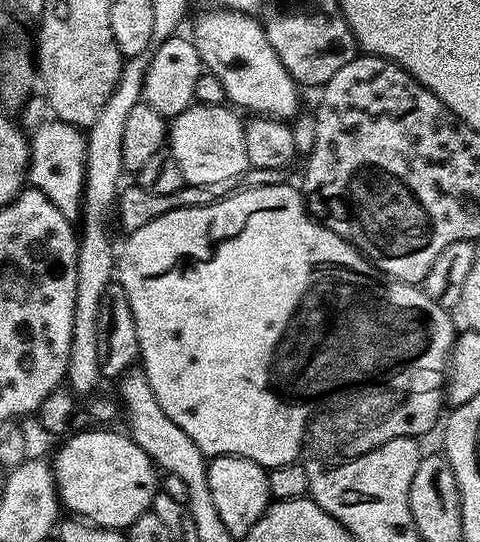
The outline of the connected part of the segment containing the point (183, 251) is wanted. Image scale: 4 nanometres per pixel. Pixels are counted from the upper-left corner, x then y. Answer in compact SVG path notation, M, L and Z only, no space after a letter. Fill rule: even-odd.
M285 184L236 190L202 208L178 208L166 212L166 216L150 220L146 228L138 228L138 232L127 235L123 240L124 247L120 246L118 250L118 285L126 292L126 300L130 300L130 312L134 316L140 345L139 365L146 380L150 380L150 388L154 388L154 396L158 396L158 404L162 404L162 412L166 412L166 416L170 416L170 420L174 420L174 424L178 424L178 428L182 428L182 432L186 432L186 436L190 436L190 440L194 440L194 444L198 444L200 451L209 459L238 456L265 468L297 461L300 455L296 446L301 426L316 413L320 405L318 395L324 394L324 390L332 390L332 386L352 386L352 394L364 394L364 390L372 390L372 382L376 382L376 378L380 378L380 386L392 394L392 398L388 398L388 422L380 426L378 440L356 442L354 450L359 454L370 452L395 438L419 439L420 434L426 433L436 421L441 421L440 409L446 406L446 375L458 333L458 326L448 315L451 313L419 285L400 282L381 272L356 247L339 238L323 222L317 222L308 213L297 187L295 190L291 184Z

